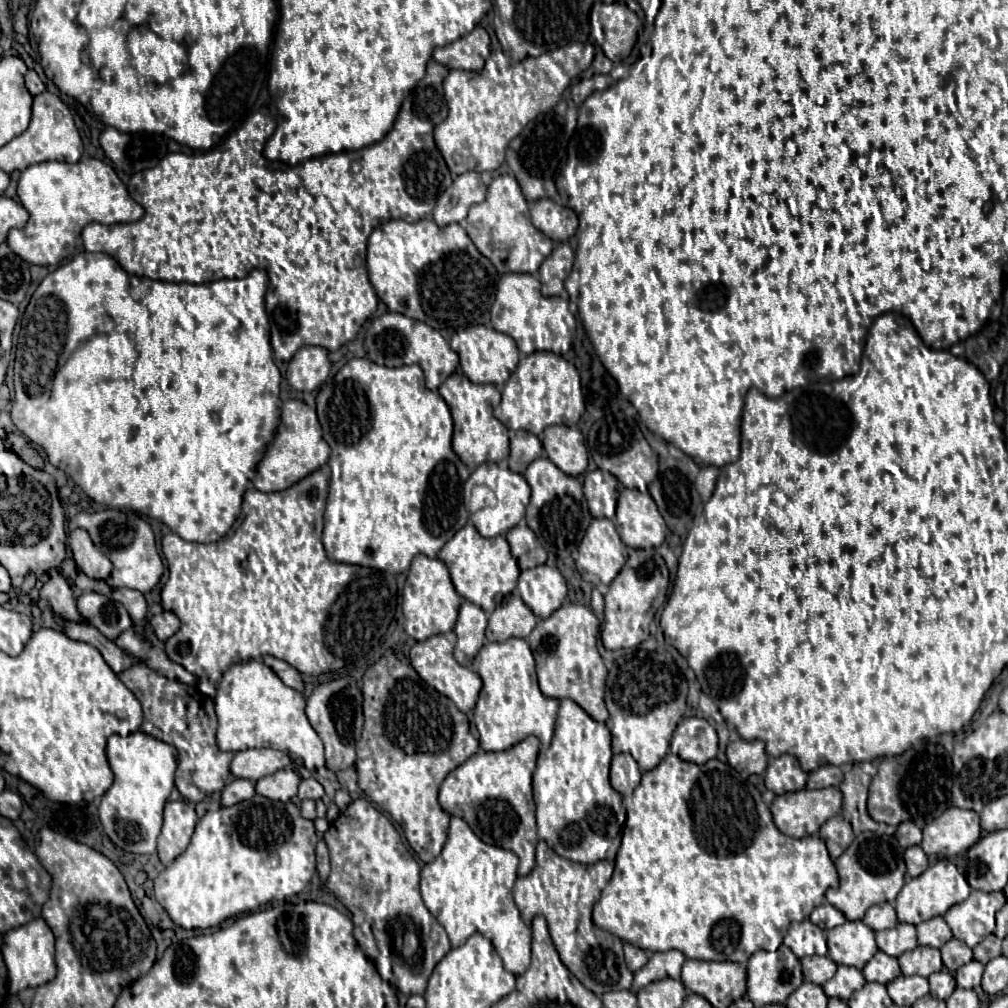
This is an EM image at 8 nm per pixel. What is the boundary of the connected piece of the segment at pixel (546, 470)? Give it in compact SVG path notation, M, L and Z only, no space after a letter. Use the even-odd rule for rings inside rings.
M548 457L534 459L526 469L524 477L532 489L532 497L526 507L528 527L534 531L546 551L556 553L560 559L574 557L578 553L578 543L582 541L582 535L586 533L586 527L592 521L582 493L582 483L576 477L562 473Z

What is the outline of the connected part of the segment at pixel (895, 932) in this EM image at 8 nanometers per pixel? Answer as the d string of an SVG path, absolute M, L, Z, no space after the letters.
M898 923L892 929L886 931L878 931L876 933L876 943L878 947L892 957L898 957L904 951L910 951L918 945L916 941L916 927L908 925L908 923Z

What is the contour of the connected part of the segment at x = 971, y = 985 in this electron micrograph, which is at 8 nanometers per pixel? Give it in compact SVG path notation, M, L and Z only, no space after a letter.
M974 959L956 971L956 983L958 987L964 987L964 989L976 989L980 985L982 973L984 973L984 965Z

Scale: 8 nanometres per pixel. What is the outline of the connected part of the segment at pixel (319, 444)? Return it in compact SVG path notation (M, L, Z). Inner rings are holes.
M288 399L282 403L282 417L280 417L278 433L274 441L268 445L264 459L258 465L254 485L265 493L284 491L296 485L298 481L302 481L306 475L324 467L330 461L330 453L330 447L322 439L322 427L318 423L316 411L308 407L304 401Z

